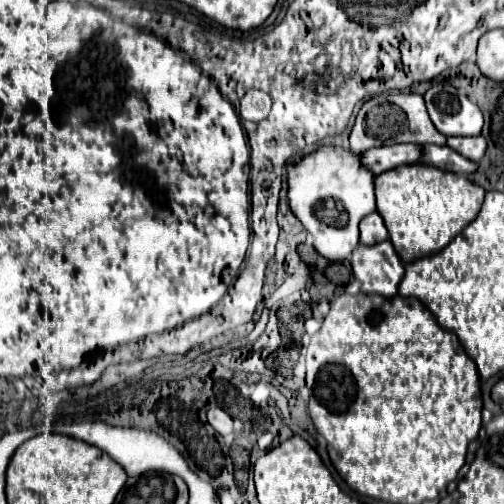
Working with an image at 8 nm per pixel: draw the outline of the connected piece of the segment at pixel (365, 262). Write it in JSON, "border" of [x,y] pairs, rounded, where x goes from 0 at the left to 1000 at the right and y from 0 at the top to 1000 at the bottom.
{"border":[[[776,478],[752,486],[712,486],[696,514],[700,546],[716,562],[720,581],[784,589],[800,554],[800,518],[784,502]]]}

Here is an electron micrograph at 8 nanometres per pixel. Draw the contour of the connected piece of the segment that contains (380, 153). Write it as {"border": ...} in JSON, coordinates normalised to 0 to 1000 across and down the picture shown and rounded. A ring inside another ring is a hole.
{"border":[[[768,288],[768,292],[744,292],[720,304],[720,327],[728,327],[744,347],[784,335],[792,327],[827,323],[839,312],[839,288]]]}

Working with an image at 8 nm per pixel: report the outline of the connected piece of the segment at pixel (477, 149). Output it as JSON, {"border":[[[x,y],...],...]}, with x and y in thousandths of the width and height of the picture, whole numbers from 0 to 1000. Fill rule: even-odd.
{"border":[[[946,268],[946,272],[891,272],[887,288],[895,296],[903,296],[907,304],[915,304],[919,312],[931,312],[935,319],[954,319],[954,312],[966,300],[966,276],[958,276],[954,268]]]}

